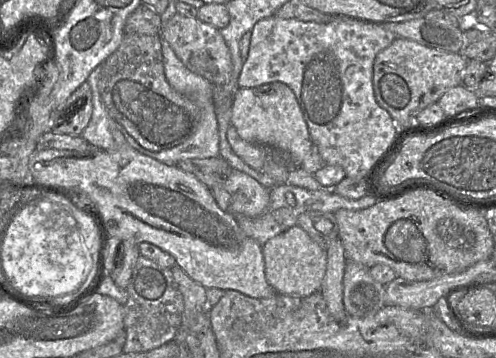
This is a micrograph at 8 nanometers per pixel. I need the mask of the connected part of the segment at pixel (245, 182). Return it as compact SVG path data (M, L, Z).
M232 169L221 183L211 187L210 191L218 206L232 215L241 214L248 217L258 217L266 211L270 202L269 188L236 169Z

